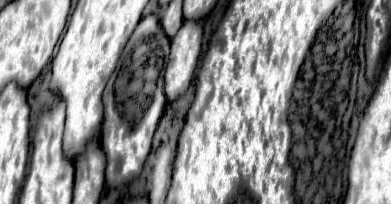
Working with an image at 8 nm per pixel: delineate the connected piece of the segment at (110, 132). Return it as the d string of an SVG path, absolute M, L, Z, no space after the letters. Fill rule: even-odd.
M145 16L129 38L117 70L109 78L103 92L103 128L101 146L107 156L107 186L117 188L139 176L143 162L151 150L151 140L157 122L165 110L167 98L163 92L163 68L169 58L169 36L165 36L155 16Z

